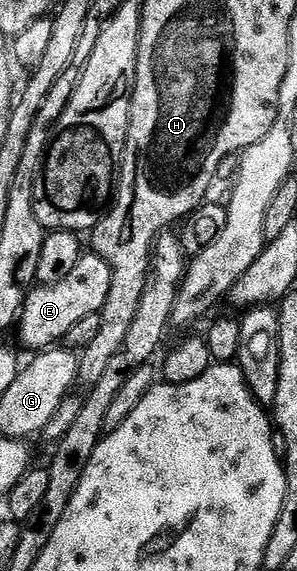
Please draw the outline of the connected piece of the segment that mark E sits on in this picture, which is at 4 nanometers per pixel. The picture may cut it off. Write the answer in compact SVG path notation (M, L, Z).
M92 252L82 253L78 258L75 268L58 282L34 285L30 294L25 294L19 308L27 308L27 314L19 314L19 317L27 322L29 342L41 342L46 348L52 347L64 334L69 334L73 326L80 324L84 318L89 318L98 313L104 307L109 295L109 285L112 282L112 271L108 263Z

